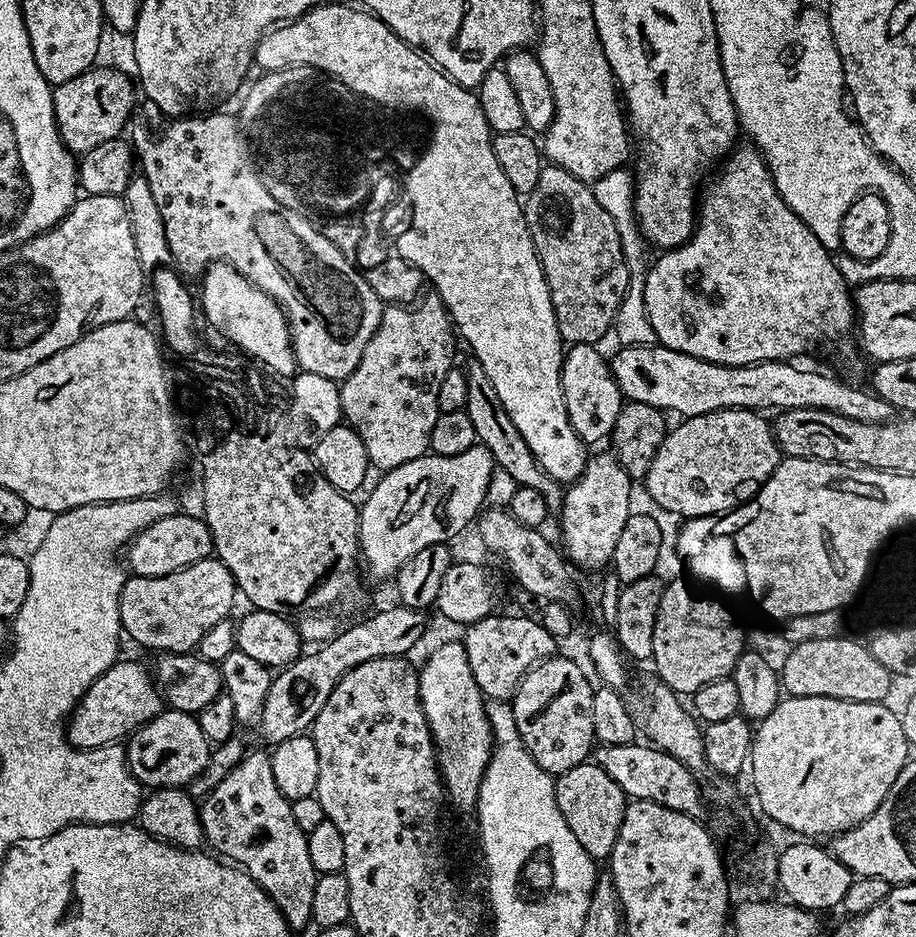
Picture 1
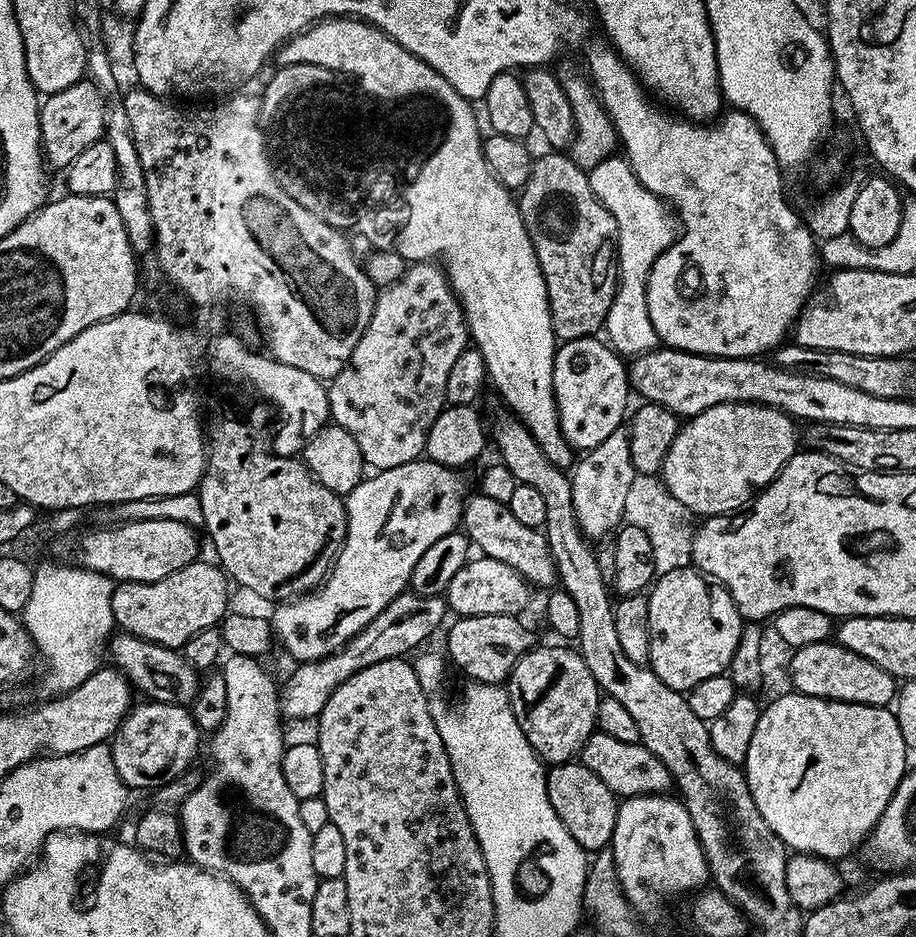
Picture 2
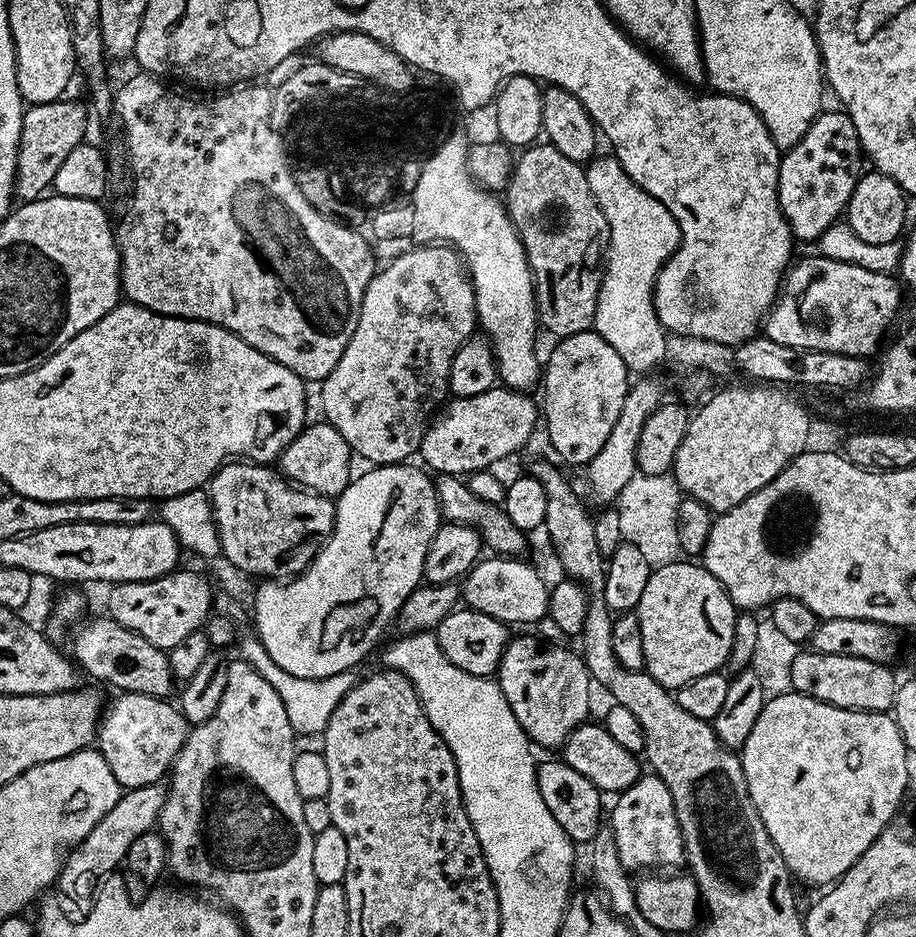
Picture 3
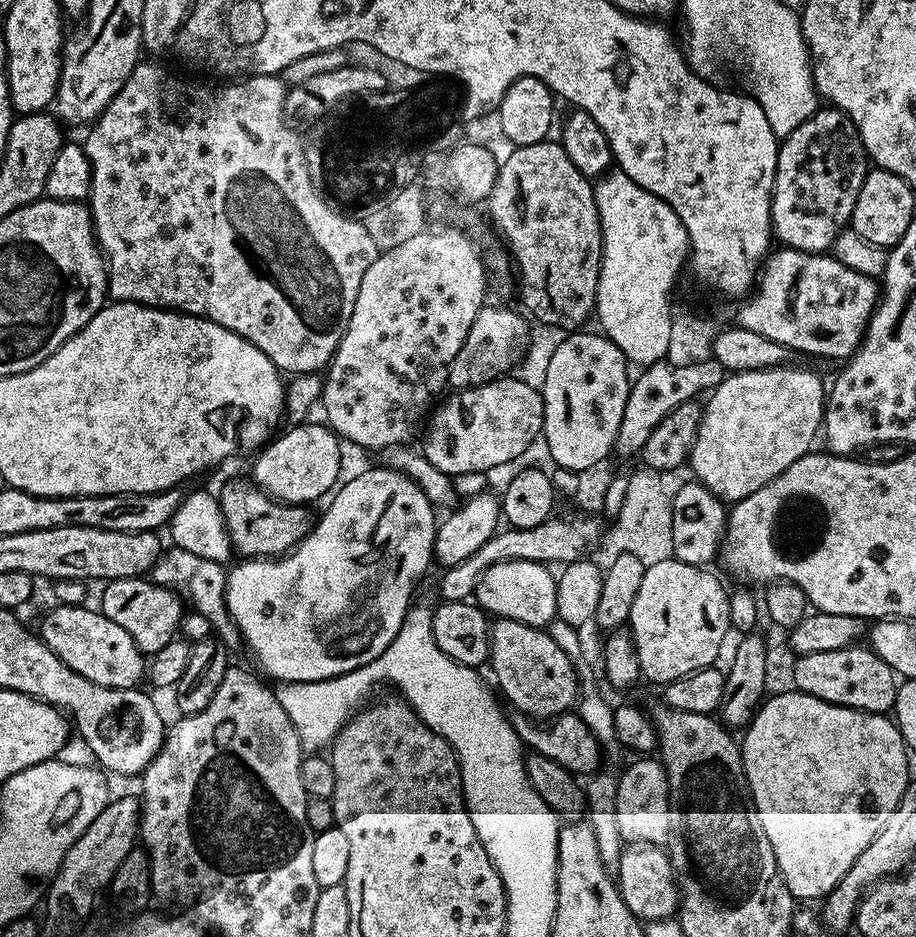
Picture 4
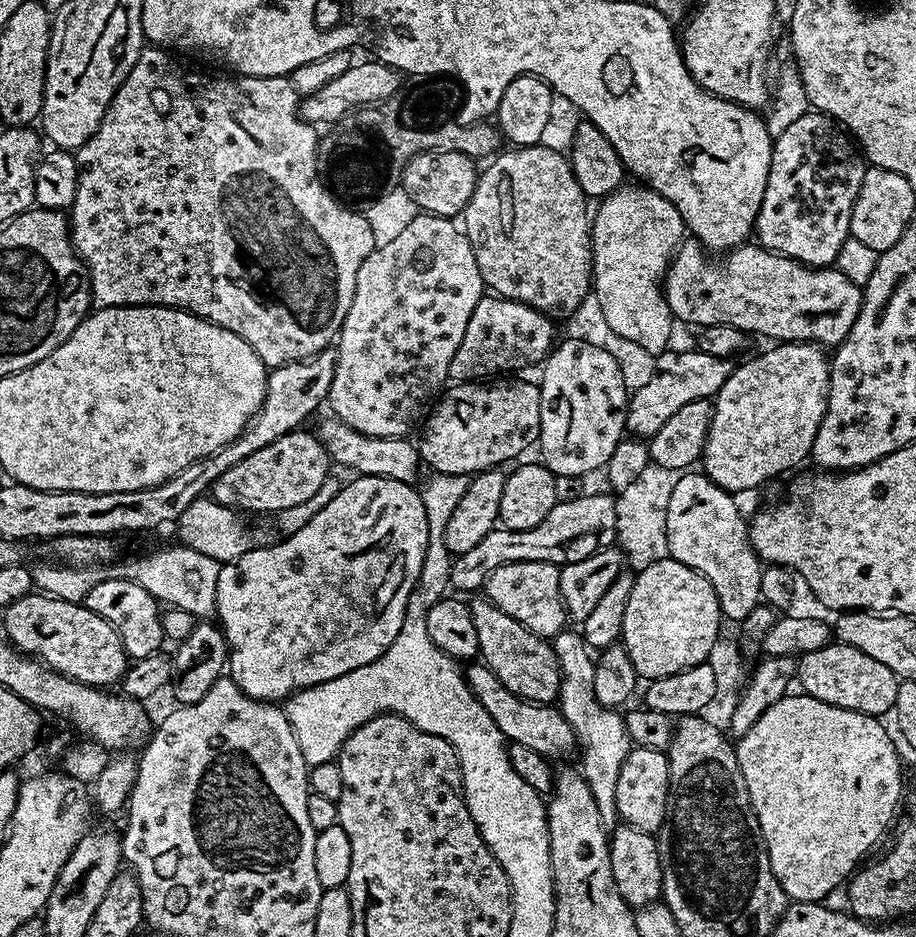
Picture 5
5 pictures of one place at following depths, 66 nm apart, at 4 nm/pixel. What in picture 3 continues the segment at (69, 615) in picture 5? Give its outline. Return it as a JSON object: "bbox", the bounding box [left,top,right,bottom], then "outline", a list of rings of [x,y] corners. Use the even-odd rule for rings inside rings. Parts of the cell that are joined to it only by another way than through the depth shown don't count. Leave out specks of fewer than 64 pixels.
{"bbox":[70,618,174,697],"outline":[[[111,618],[103,619],[88,621],[85,619],[71,629],[73,632],[70,656],[82,669],[83,675],[85,672],[86,675],[93,676],[94,679],[101,680],[102,683],[109,684],[120,692],[171,697],[174,677],[167,651],[146,642],[142,634],[134,634],[134,630],[122,626],[118,621]]]}

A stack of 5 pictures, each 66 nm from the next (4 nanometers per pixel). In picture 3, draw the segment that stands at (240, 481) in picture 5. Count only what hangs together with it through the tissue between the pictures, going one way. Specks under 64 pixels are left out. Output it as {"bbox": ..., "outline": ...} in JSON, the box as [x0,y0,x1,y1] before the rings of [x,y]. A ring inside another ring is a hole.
{"bbox":[278,423,354,498],"outline":[[[309,423],[294,438],[294,442],[284,448],[278,457],[278,468],[293,485],[319,492],[321,496],[335,498],[344,492],[348,483],[354,479],[354,453],[346,438],[342,438],[342,434],[338,434],[332,424],[319,423]]]}

